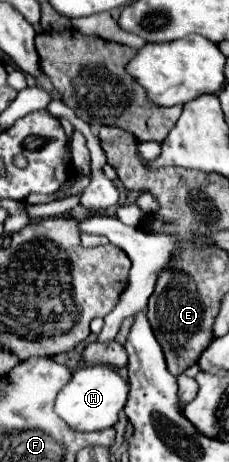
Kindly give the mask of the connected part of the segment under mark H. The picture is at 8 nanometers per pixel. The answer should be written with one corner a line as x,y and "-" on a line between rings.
105,364
85,366
73,372
73,380
59,392
55,412
77,432
105,430
115,426
127,398
129,398
129,382
113,366

